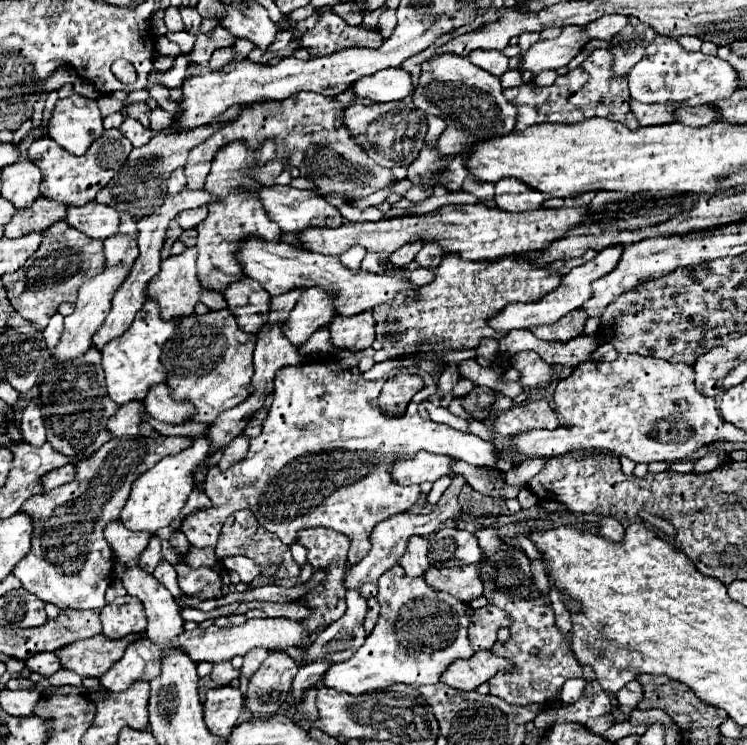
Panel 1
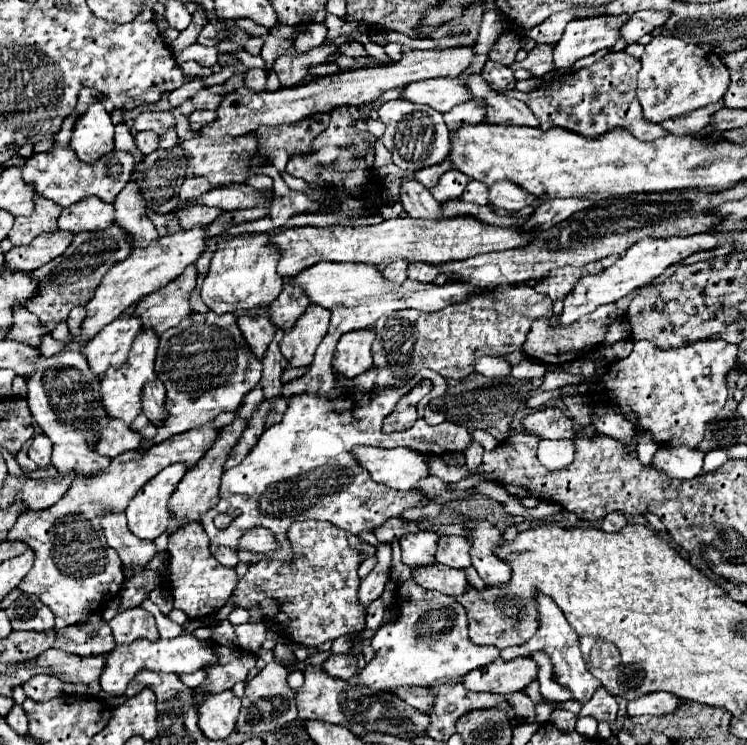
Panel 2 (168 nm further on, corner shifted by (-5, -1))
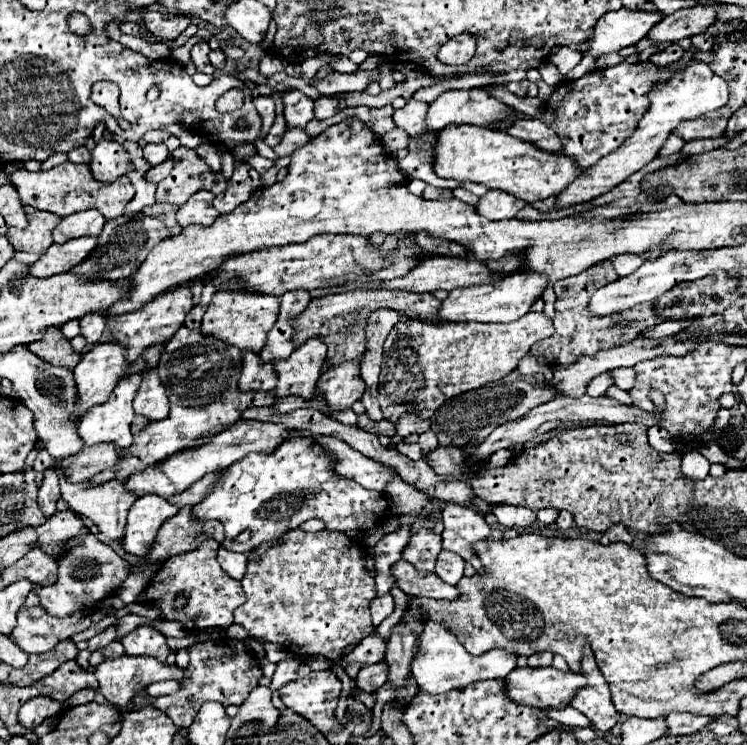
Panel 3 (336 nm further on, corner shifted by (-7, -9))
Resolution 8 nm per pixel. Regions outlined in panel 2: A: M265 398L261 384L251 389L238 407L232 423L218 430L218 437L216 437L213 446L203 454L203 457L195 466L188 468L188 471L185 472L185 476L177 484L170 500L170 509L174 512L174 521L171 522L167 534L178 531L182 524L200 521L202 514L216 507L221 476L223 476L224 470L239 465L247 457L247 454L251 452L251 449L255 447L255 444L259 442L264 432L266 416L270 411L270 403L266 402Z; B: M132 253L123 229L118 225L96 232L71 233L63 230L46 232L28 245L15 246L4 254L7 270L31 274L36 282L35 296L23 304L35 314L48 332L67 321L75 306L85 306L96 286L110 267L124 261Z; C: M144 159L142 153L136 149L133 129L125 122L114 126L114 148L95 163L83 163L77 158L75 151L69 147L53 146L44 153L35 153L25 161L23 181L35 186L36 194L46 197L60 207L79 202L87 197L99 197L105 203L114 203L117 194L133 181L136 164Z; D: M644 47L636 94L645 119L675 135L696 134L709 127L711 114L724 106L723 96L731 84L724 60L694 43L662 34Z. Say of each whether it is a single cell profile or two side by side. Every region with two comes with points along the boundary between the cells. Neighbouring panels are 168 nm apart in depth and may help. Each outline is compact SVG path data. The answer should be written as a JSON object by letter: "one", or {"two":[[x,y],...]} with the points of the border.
{"A":{"two":[[265,402],[252,414],[252,417],[230,450],[223,465],[224,469]]},"B":{"two":[[74,234],[71,237],[71,242],[63,252],[29,273]]},"C":{"two":[[114,148],[125,149],[130,152],[134,156],[136,163]]},"D":{"two":[[722,100],[708,104],[705,107],[694,108],[677,116],[665,117],[659,123]]}}

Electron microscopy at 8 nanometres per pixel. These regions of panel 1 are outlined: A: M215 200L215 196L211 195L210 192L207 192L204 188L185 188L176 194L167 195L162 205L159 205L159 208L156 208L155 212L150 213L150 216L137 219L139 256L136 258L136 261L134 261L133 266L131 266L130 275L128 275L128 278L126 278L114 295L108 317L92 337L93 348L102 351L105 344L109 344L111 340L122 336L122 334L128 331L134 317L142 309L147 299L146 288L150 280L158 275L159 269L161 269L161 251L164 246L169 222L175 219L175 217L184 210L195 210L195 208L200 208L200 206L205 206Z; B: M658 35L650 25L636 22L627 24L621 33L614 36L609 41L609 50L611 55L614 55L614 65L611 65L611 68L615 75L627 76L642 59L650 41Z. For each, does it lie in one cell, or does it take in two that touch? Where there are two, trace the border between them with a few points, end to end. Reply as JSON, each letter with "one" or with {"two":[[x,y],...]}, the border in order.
{"A":"one","B":"one"}

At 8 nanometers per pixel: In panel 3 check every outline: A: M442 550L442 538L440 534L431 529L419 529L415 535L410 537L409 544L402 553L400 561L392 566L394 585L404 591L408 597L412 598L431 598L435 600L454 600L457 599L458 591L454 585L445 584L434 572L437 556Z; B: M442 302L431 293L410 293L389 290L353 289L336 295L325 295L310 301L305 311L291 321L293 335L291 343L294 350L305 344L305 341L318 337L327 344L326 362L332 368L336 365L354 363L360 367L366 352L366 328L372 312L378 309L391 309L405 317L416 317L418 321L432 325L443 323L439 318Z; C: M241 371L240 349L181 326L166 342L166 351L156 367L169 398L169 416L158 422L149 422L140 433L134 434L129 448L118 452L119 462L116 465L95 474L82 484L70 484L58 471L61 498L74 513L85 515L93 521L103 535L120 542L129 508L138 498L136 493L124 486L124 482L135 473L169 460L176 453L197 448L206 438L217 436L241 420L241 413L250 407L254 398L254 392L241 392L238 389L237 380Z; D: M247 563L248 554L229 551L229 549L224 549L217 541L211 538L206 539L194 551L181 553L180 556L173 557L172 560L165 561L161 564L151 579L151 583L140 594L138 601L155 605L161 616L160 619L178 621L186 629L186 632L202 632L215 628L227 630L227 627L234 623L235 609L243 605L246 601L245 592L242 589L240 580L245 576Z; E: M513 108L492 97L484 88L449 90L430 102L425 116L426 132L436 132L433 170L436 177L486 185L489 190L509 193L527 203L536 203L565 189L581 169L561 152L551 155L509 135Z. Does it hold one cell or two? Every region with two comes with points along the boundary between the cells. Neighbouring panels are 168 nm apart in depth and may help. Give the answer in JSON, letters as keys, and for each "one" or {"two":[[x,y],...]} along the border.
{"A":{"two":[[402,559],[419,570],[433,572]]},"B":"one","C":{"two":[[87,480],[95,485],[112,479],[123,482]]},"D":{"two":[[220,545],[217,549],[218,564],[230,576],[239,580]]},"E":{"two":[[436,132],[447,124],[473,124],[507,132]]}}

